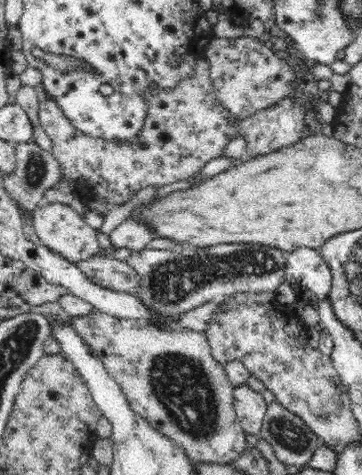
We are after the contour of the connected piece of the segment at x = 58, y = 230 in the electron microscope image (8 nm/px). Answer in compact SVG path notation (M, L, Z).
M45 203L32 211L32 225L40 239L53 252L76 264L99 254L97 230L93 229L71 206L61 203Z

